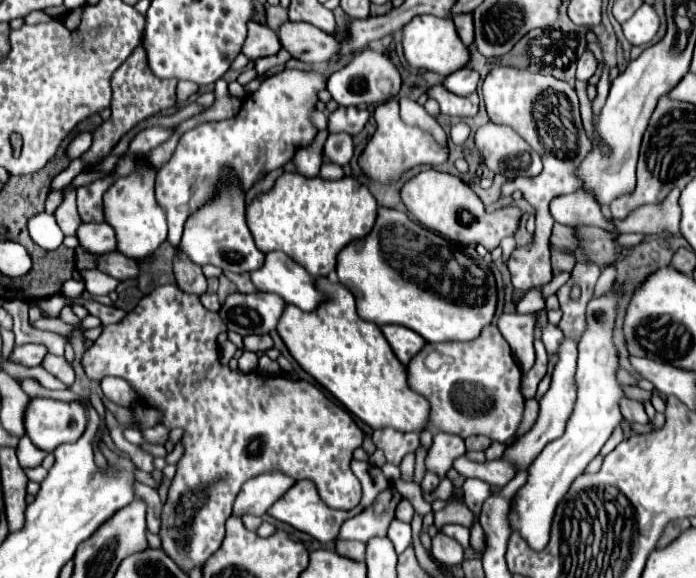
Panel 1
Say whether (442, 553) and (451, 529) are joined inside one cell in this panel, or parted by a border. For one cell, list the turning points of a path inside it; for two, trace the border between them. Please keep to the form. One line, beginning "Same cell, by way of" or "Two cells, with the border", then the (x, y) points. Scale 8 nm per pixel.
Two cells, with the border (441, 531), (441, 533), (446, 534), (446, 536), (449, 536), (450, 538), (457, 540), (464, 547), (465, 560)

